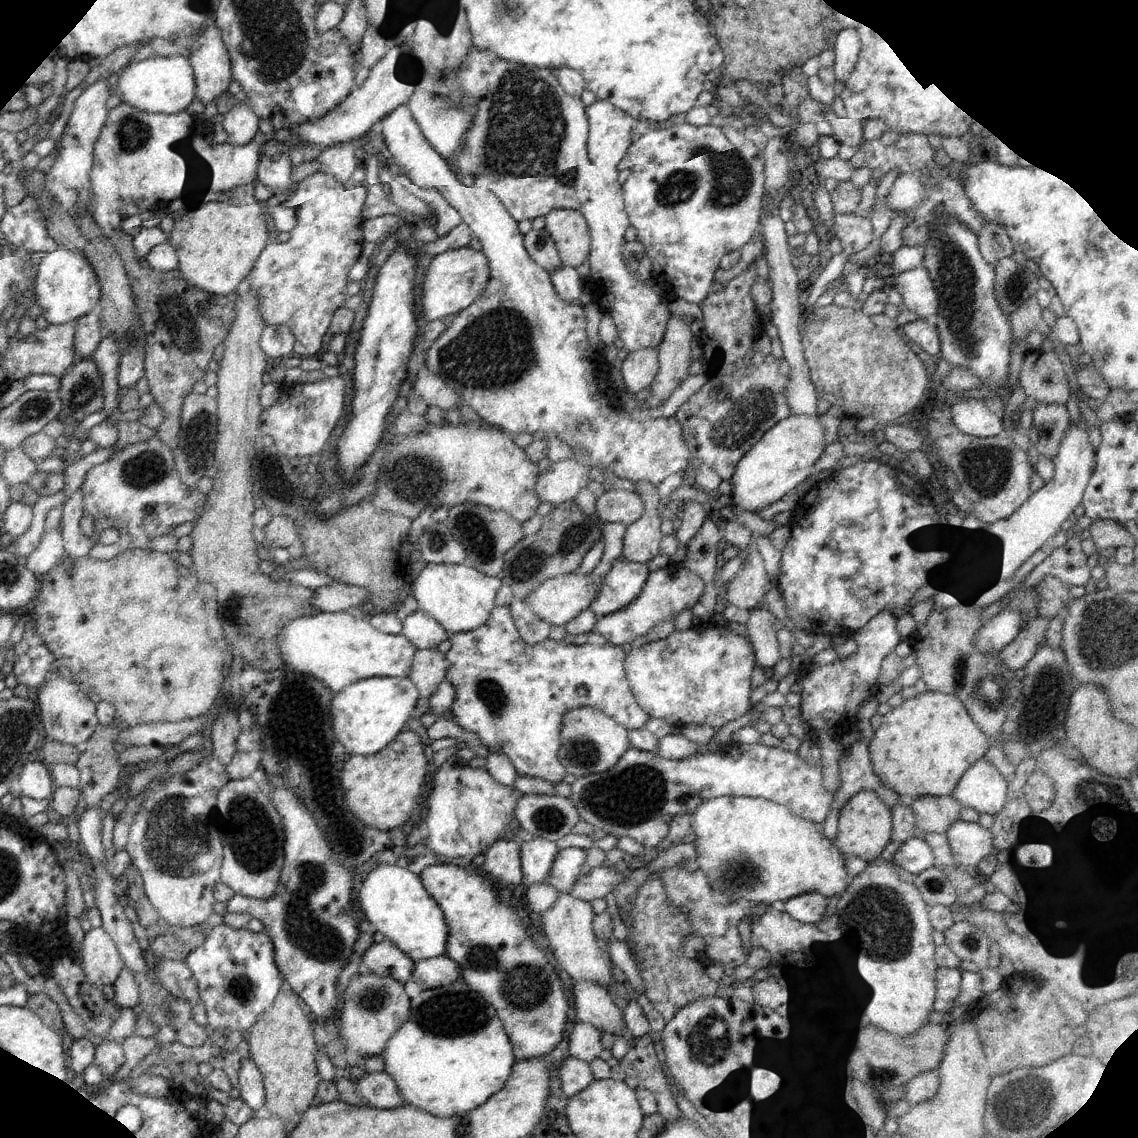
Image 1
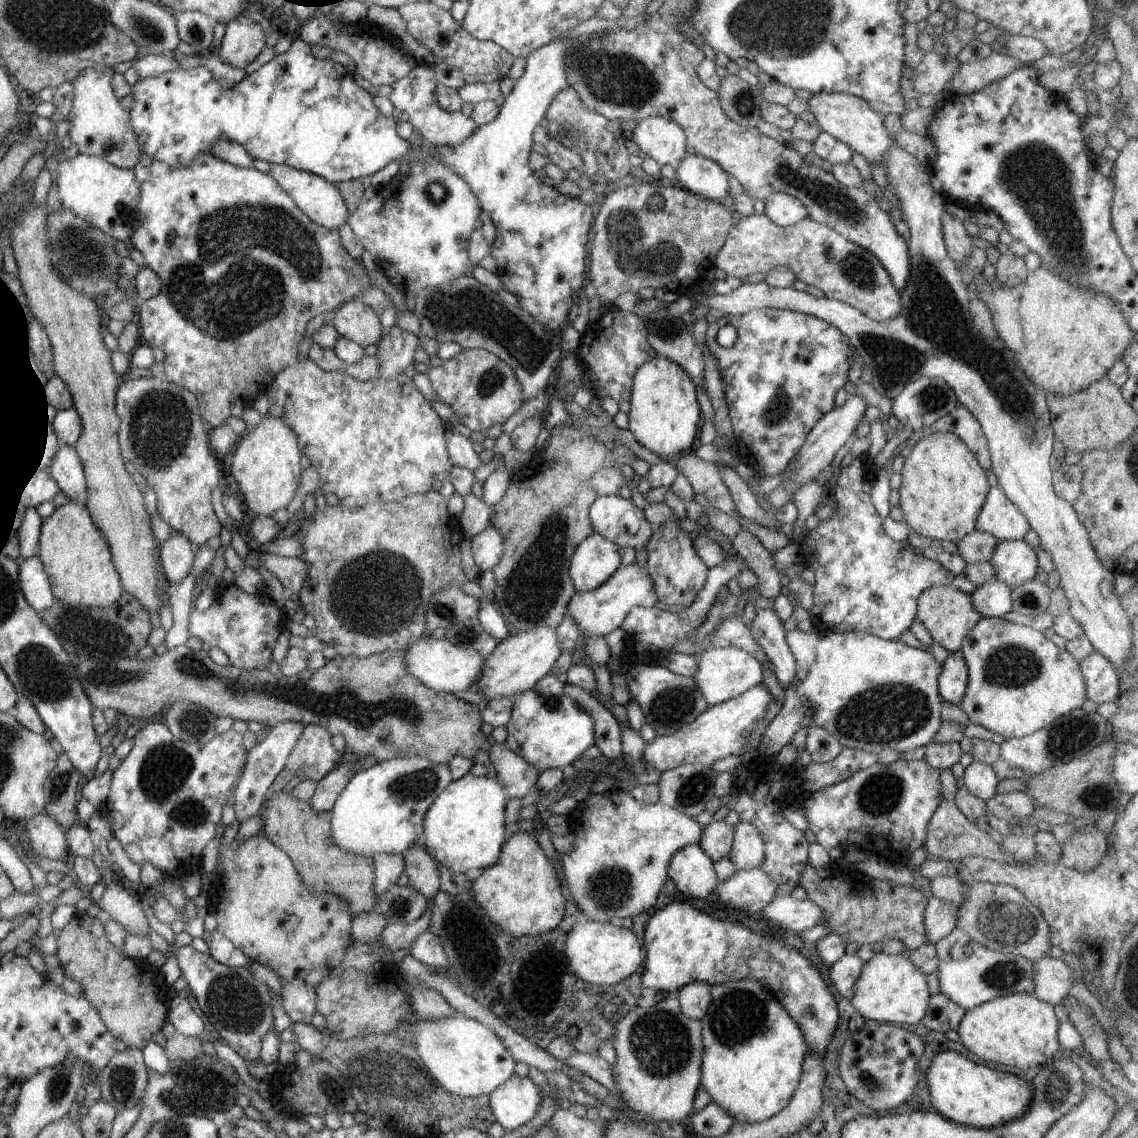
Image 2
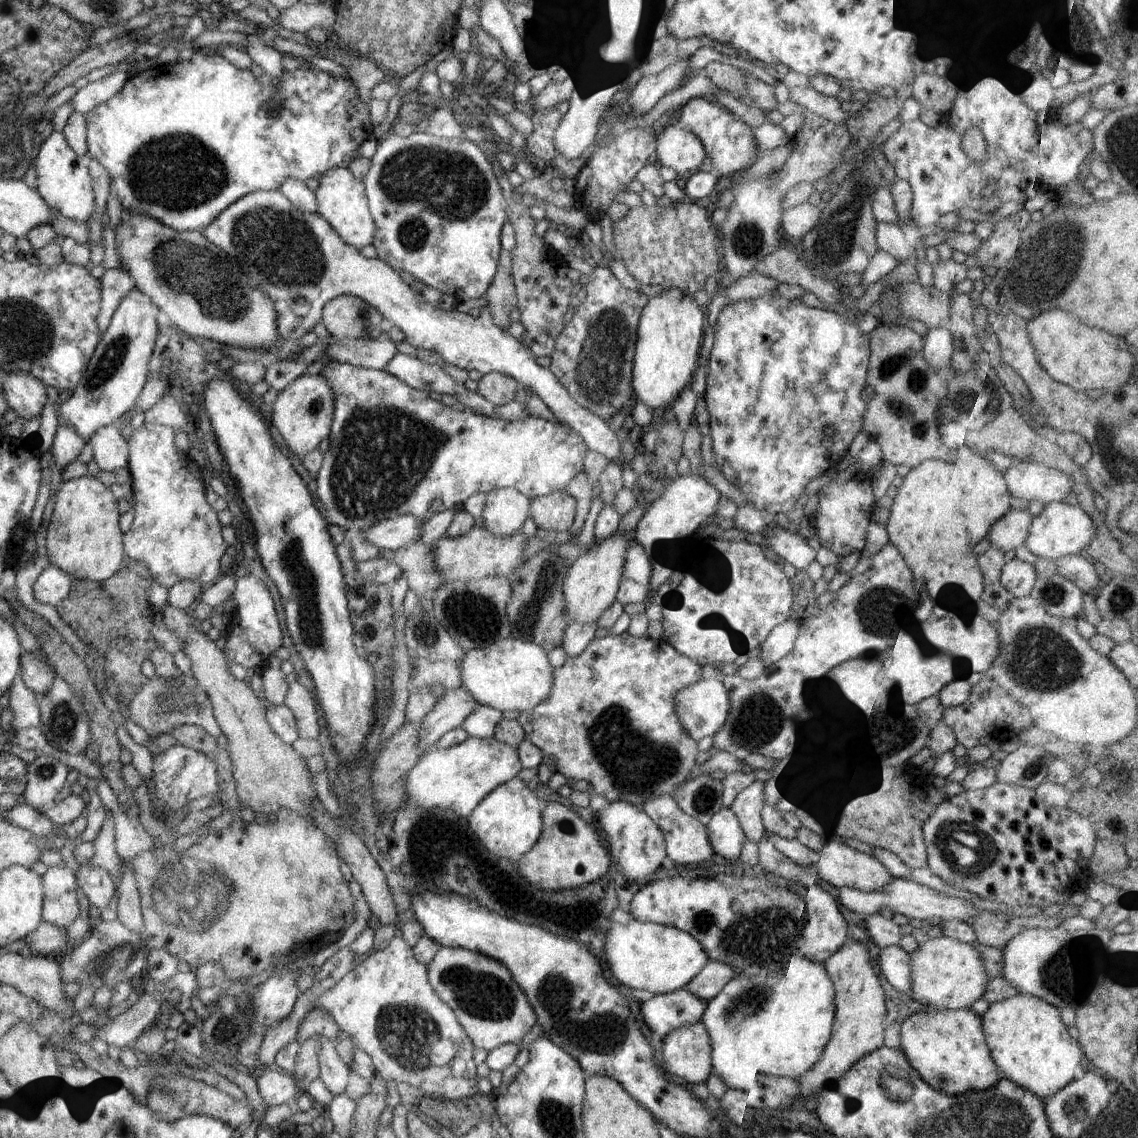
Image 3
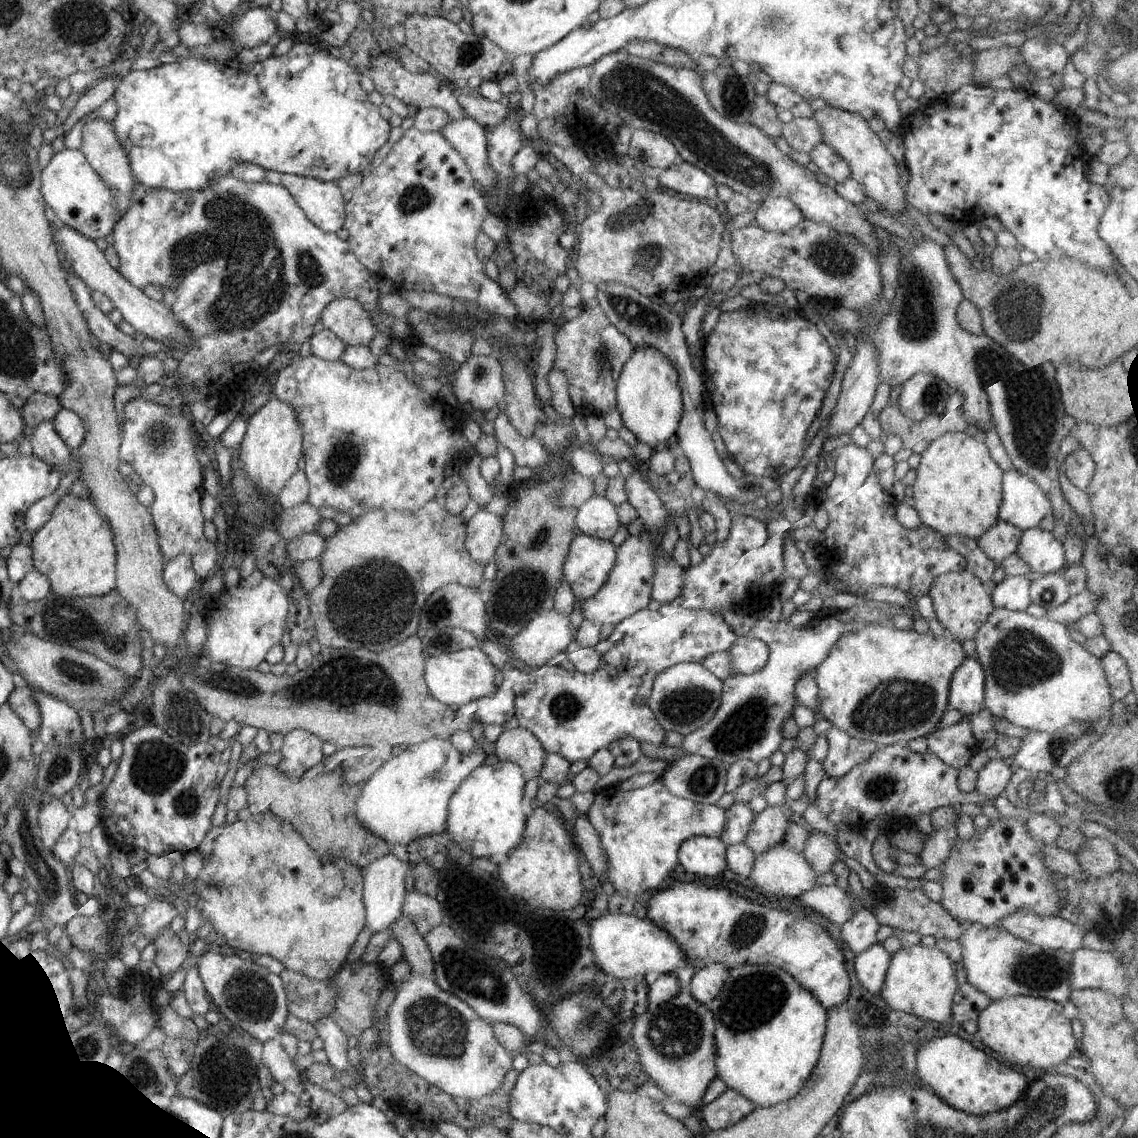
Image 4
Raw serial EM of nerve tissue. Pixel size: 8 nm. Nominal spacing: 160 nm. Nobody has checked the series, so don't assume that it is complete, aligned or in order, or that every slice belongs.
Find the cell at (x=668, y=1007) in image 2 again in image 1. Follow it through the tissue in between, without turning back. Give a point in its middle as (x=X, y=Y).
(x=377, y=1007)

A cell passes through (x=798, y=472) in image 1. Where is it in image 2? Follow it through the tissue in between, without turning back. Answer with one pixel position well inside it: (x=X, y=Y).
(x=665, y=412)

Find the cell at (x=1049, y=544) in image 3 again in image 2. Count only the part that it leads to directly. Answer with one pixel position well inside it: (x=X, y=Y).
(x=1014, y=562)

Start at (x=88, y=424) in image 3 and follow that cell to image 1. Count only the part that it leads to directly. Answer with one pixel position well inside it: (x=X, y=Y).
(x=389, y=84)

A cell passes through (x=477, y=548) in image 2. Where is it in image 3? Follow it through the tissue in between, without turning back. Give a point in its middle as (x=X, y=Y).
(x=505, y=510)

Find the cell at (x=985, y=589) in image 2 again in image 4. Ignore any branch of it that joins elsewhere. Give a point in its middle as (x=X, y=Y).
(x=1012, y=594)

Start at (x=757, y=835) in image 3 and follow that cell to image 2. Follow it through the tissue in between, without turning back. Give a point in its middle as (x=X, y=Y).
(x=717, y=839)

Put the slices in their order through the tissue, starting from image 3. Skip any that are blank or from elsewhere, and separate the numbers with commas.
3, 1, 4, 2

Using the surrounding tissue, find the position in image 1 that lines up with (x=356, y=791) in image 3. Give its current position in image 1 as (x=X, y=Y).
(x=283, y=606)

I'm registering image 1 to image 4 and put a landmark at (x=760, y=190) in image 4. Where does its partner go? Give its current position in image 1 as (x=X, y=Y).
(x=972, y=386)

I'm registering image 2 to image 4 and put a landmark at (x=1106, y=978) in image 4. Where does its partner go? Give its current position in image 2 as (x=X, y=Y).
(x=1097, y=983)

